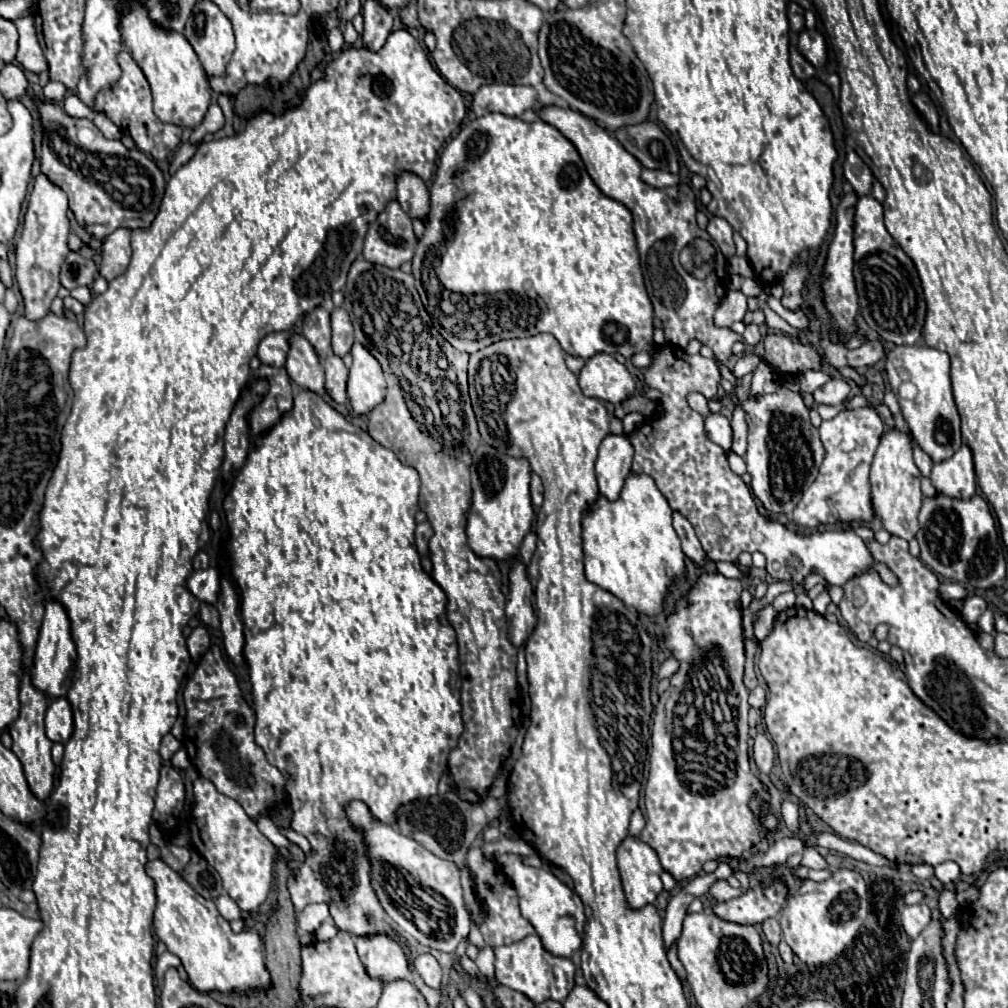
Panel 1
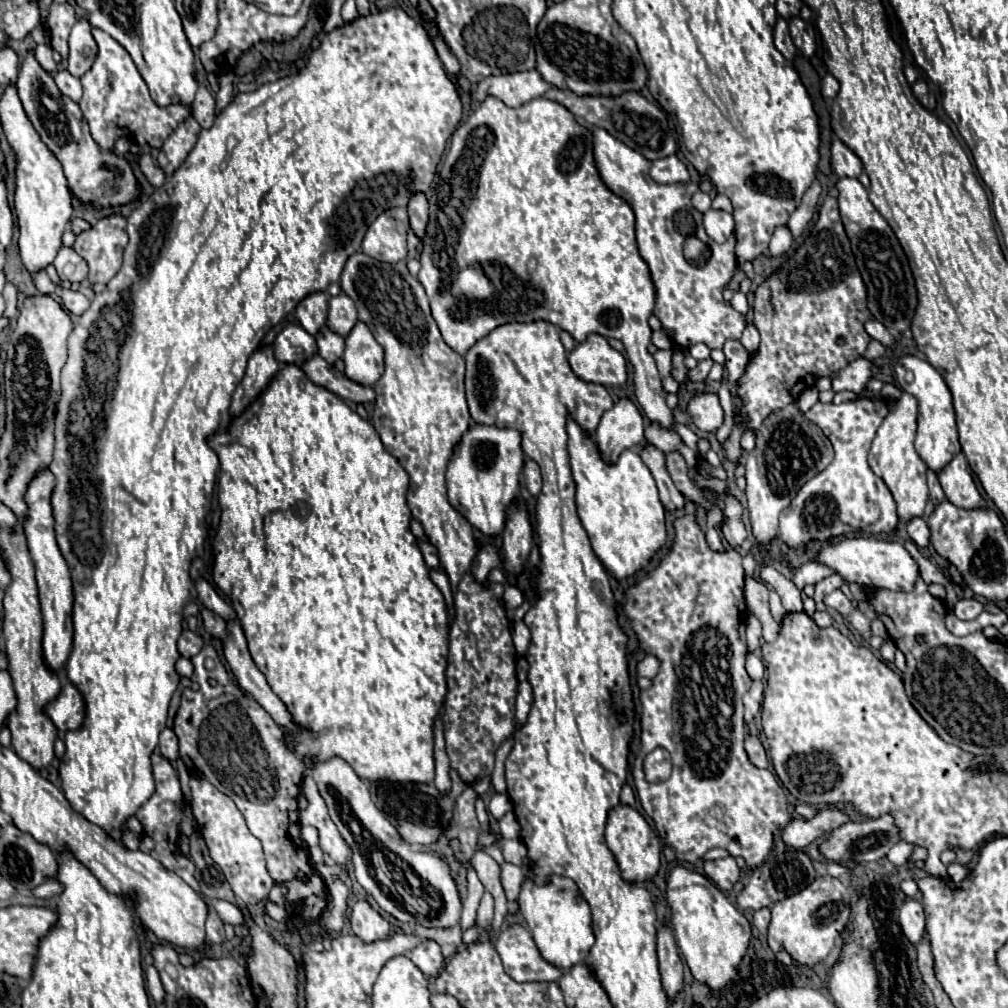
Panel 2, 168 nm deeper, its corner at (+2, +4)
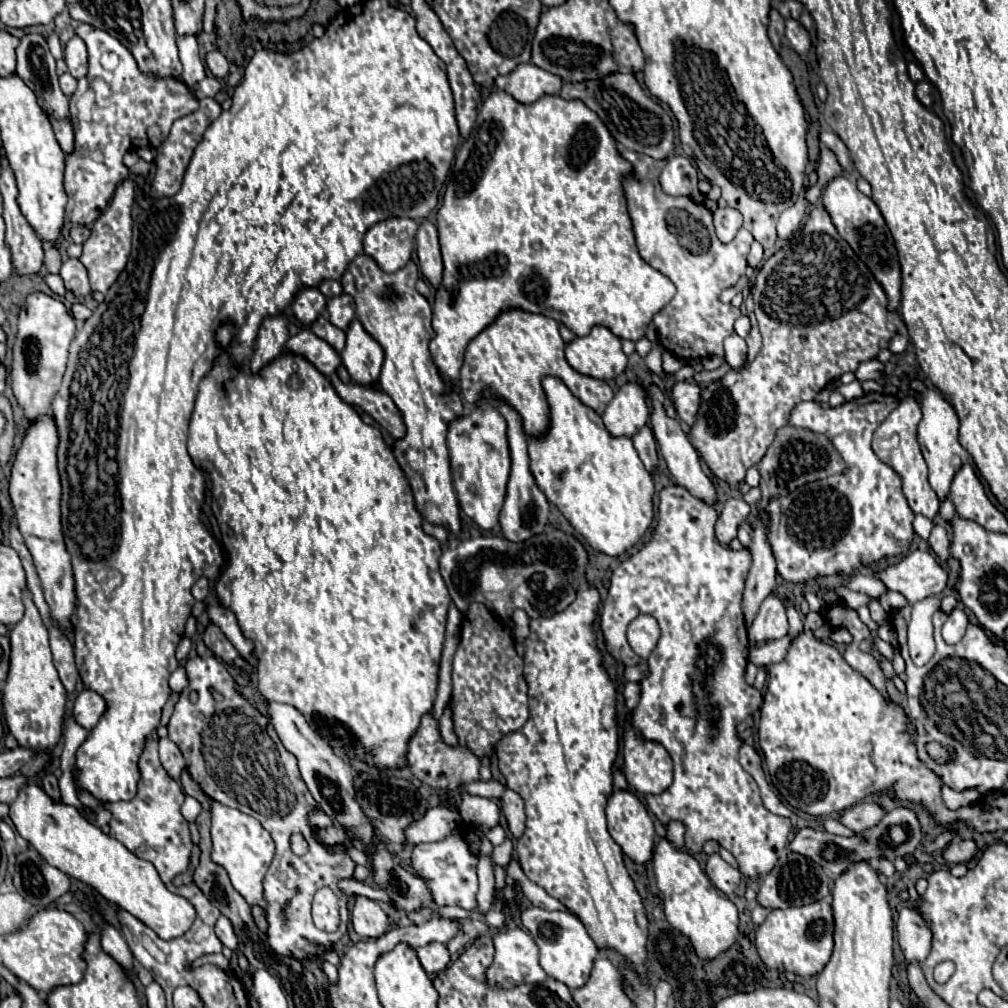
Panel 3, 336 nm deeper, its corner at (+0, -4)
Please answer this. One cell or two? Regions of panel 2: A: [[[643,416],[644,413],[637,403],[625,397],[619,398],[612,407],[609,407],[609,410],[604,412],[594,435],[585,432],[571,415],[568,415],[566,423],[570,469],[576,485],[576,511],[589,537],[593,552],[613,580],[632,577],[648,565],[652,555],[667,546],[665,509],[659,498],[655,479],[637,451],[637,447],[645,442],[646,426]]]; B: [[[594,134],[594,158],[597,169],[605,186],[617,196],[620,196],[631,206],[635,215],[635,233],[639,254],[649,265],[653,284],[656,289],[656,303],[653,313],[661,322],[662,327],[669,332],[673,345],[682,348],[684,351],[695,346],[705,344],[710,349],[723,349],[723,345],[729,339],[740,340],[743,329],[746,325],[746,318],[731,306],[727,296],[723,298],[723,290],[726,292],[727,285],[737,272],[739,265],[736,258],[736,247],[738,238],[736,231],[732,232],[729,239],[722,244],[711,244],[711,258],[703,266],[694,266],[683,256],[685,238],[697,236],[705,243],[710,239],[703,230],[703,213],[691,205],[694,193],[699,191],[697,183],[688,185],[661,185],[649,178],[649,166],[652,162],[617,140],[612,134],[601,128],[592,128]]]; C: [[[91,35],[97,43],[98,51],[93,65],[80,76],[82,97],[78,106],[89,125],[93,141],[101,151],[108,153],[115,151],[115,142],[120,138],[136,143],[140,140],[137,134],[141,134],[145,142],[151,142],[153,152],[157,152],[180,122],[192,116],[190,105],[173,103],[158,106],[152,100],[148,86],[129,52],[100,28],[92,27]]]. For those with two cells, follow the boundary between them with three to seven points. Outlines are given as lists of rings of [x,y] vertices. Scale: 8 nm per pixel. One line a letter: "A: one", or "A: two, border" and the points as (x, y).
A: two, border (594, 435), (596, 446), (607, 462), (613, 462), (627, 447), (636, 448)
B: one
C: one

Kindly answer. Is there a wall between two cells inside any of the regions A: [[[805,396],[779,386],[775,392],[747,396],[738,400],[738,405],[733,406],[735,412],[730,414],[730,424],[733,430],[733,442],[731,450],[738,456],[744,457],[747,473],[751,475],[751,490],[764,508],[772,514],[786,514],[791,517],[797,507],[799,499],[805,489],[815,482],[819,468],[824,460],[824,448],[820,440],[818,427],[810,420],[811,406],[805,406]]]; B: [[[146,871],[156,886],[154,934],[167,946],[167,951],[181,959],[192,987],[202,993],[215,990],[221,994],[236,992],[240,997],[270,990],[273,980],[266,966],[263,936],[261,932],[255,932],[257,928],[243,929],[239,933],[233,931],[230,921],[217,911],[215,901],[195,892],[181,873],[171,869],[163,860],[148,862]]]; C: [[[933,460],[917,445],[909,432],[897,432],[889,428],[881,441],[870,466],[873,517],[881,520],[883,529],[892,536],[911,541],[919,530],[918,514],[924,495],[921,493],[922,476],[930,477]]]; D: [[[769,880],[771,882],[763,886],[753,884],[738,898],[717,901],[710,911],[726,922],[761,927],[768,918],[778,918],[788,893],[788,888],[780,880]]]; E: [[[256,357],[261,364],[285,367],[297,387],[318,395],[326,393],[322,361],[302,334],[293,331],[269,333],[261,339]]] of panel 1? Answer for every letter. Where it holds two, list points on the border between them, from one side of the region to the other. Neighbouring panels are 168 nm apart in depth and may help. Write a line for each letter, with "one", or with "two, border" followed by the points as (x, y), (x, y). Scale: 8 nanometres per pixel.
A: two, border (738, 404), (745, 417), (747, 426), (747, 445), (744, 457)
B: one
C: two, border (912, 438), (911, 451), (913, 461), (922, 475)
D: one
E: two, border (290, 331), (287, 337), (284, 366)

